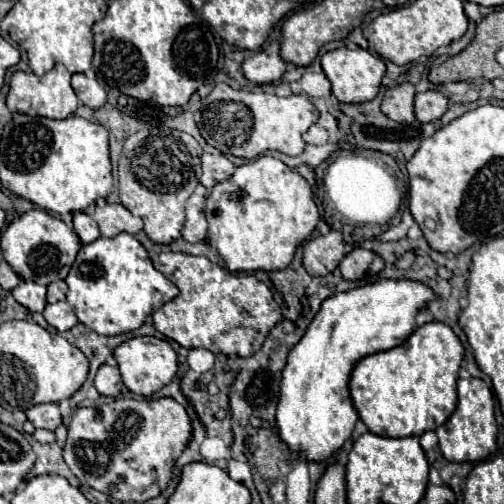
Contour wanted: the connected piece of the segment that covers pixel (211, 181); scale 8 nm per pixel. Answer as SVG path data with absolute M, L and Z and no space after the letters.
M202 154L202 176L200 182L212 190L214 184L230 178L234 172L234 164L222 154Z

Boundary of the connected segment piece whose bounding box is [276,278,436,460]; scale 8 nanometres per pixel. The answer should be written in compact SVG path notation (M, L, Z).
M382 278L326 298L304 338L288 354L276 412L278 436L292 450L302 452L306 460L326 460L342 448L358 420L348 388L354 366L370 354L406 342L416 328L418 312L432 298L436 298L436 292L430 286L406 278Z

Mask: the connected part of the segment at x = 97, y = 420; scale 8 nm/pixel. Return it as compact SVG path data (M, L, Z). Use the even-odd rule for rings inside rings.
M116 398L110 404L102 404L98 408L78 408L68 426L68 438L62 448L62 458L72 470L72 474L80 480L82 486L90 486L100 490L120 502L146 502L150 498L160 496L168 482L172 480L174 462L186 450L192 440L192 420L182 404L174 398L158 398L158 400L134 400L134 398Z

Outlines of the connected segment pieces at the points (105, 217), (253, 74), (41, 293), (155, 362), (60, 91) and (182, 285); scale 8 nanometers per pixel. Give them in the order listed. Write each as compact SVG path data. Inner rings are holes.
M102 204L88 207L85 213L91 215L100 228L100 234L106 238L112 238L120 232L128 232L128 234L138 234L142 230L142 220L132 216L122 204Z
M274 40L268 48L248 56L242 62L244 76L254 84L268 84L280 80L286 70L286 62L280 58L280 44Z
M20 282L12 290L12 296L30 312L42 312L46 306L46 286L40 286L36 282Z
M136 336L136 338L122 342L114 350L114 358L118 362L126 388L130 392L146 396L146 398L156 394L160 388L164 388L178 372L178 356L176 356L174 348L166 340L154 338L154 336Z
M56 64L44 76L32 72L14 72L10 78L10 92L6 96L6 106L10 112L20 112L28 116L46 116L46 118L68 118L78 108L78 96L70 86L70 72L64 64Z
M150 252L150 258L156 270L160 270L180 290L180 294L174 300L170 300L168 304L164 304L160 310L152 314L154 326L160 334L178 342L184 348L206 348L214 354L222 352L222 354L252 356L254 352L260 350L272 326L282 318L280 306L274 302L270 288L250 274L230 274L220 266L212 264L206 256L192 256L182 252L162 252L162 254Z

